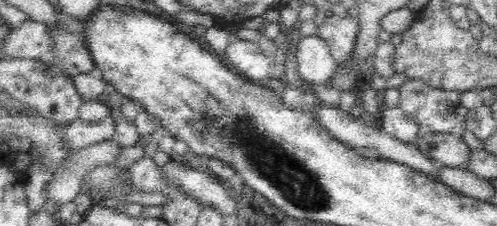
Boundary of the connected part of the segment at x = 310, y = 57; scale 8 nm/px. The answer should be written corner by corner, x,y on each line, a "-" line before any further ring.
317,34
302,36
296,44
296,69
300,77
309,84
329,84
338,65
329,46

